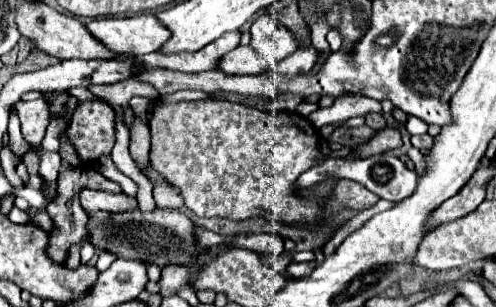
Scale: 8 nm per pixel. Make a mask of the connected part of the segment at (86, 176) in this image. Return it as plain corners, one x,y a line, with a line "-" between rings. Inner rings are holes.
62,130
60,134
60,150
58,154
62,156
62,172
58,172
58,196
48,204
48,216
54,222
54,230
50,232
50,240
48,240
48,250
46,254
50,256
50,260
54,260
56,264
64,264
68,258
68,252
74,244
80,244
80,240
86,234
86,225
89,221
88,215
84,212
80,205
80,190
84,188
94,188
94,190
106,190
106,192
120,192
120,186
108,178
104,178
102,174
98,174
92,168
82,168
82,160
78,160
78,154
74,152
74,148
70,148
70,140
66,140
66,130

